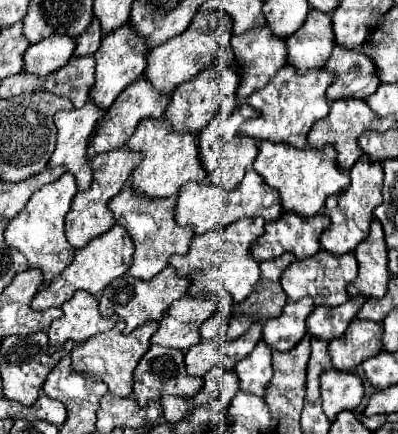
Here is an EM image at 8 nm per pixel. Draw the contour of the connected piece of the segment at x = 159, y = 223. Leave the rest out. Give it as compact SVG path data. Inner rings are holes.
M132 179L126 181L122 191L110 201L110 211L114 213L116 223L126 227L134 241L134 257L128 273L138 279L152 279L156 273L160 273L172 255L186 255L190 251L190 241L194 239L192 225L180 227L174 221L176 213L176 197L164 197L164 199L148 199L140 197L132 189Z

